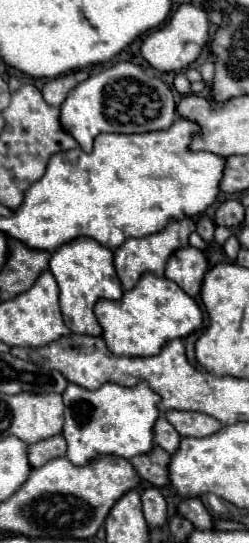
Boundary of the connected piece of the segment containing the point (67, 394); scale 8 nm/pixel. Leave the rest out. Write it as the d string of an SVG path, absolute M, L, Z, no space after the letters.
M145 380L135 386L119 386L115 382L105 382L97 390L87 390L77 384L69 384L63 392L65 402L65 424L63 438L67 440L67 458L73 464L85 464L97 454L115 454L121 458L133 458L145 454L153 446L153 424L159 416L157 402L159 396L149 390Z

